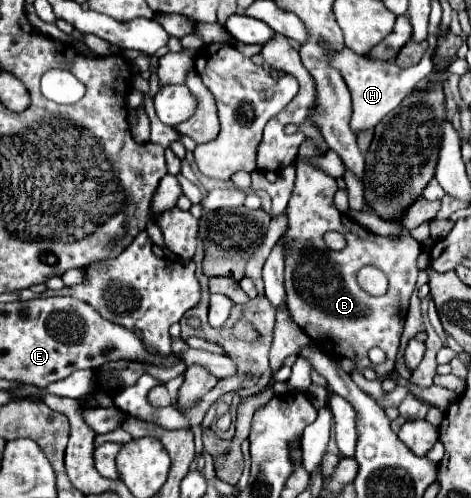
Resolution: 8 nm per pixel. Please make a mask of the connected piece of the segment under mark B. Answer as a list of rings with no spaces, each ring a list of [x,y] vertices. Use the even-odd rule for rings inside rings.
[[[306,139],[300,145],[298,151],[298,161],[296,161],[296,185],[294,185],[294,193],[290,197],[288,203],[288,247],[286,247],[286,295],[288,295],[288,303],[290,303],[290,315],[292,319],[300,325],[300,329],[312,339],[312,345],[316,345],[318,349],[330,353],[334,359],[352,359],[356,369],[350,373],[352,381],[366,391],[370,397],[374,399],[382,399],[386,395],[386,391],[382,389],[382,379],[376,381],[368,381],[364,379],[362,371],[366,367],[374,369],[378,373],[378,377],[386,377],[392,369],[394,369],[394,361],[398,355],[398,347],[400,347],[400,337],[402,337],[402,329],[404,329],[404,315],[400,315],[400,311],[408,309],[408,301],[410,295],[414,291],[416,285],[416,277],[418,277],[418,255],[422,253],[422,245],[412,239],[410,231],[404,227],[400,231],[400,235],[396,237],[380,237],[374,235],[366,229],[362,229],[358,223],[354,223],[348,215],[340,213],[334,207],[334,193],[336,193],[336,181],[334,177],[326,175],[322,169],[318,169],[316,165],[312,165],[306,159],[314,159],[322,155],[322,151],[316,147],[314,139]],[[326,231],[338,231],[344,235],[346,239],[346,247],[342,251],[330,251],[324,245],[322,235]],[[364,265],[374,265],[378,269],[382,269],[388,277],[388,291],[380,297],[372,297],[368,295],[356,281],[356,273],[364,267]],[[372,347],[380,347],[386,353],[386,363],[382,365],[372,365],[368,359],[368,351]]]

